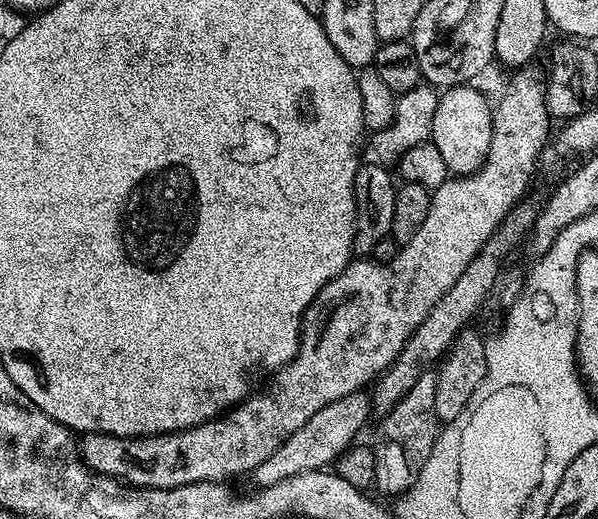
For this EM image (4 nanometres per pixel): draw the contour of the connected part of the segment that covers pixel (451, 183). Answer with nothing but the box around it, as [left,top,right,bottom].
[77,66,553,489]

